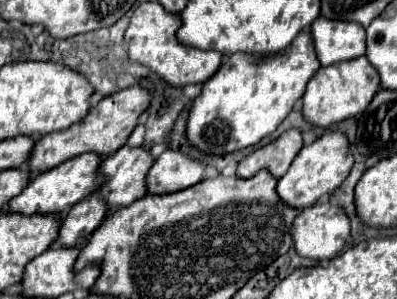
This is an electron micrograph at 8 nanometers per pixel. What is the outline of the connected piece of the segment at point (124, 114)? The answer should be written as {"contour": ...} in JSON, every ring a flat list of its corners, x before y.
{"contour":[[138,84,122,90,122,92,116,92,116,94,110,94,106,96,100,104,96,104,88,116,76,124,72,124,68,130,62,130,62,132,52,132,52,134,46,134,42,136,34,150,32,150,32,156,28,160,28,166,30,170,50,170,58,164,62,164,64,160,70,160,74,156,80,156,84,152,96,152,100,156,110,156,114,154,118,148,122,148,128,140,128,136,132,134,132,130,136,128,138,124,138,118,148,110,150,106,150,92]]}

